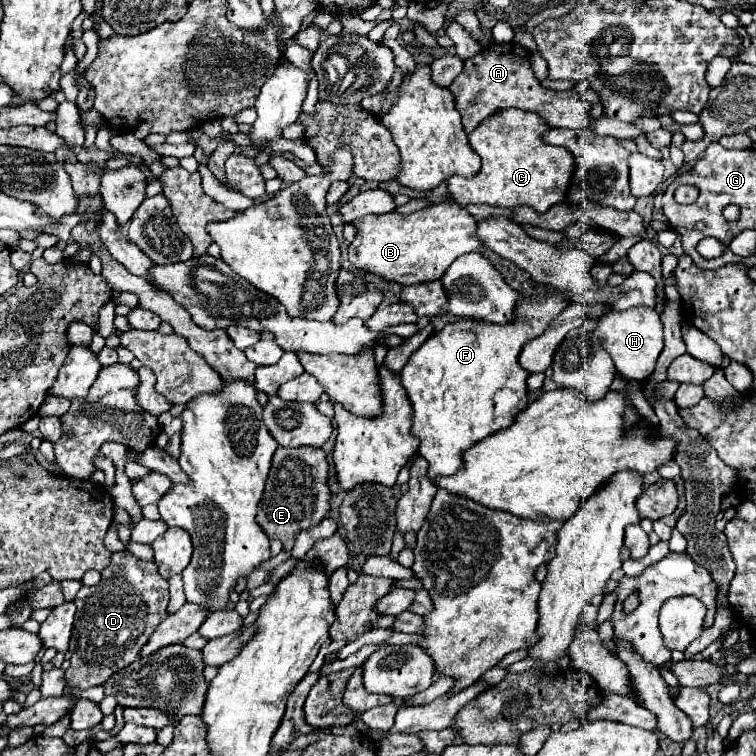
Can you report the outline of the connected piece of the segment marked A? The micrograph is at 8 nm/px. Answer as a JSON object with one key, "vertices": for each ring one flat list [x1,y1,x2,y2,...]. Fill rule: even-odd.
{"vertices":[[493,44,483,48,477,56,465,60,463,72,453,80,449,90,455,96,455,106,463,116,463,128,469,134,481,120,501,108,521,108,539,114,551,128,587,128,589,104,579,98,575,90,549,90,535,78,529,52,519,44]]}

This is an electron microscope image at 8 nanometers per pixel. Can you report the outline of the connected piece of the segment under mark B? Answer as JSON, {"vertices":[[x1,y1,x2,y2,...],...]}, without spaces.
{"vertices":[[455,202,431,204,407,216,399,212,367,214,351,224,357,230,349,248,351,266,399,284,439,280,455,258,465,252,483,250,481,240,475,234,477,220,465,212,465,208,455,206]]}

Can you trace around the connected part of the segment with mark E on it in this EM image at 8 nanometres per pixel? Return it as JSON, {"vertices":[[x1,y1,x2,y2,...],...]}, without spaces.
{"vertices":[[279,446,273,454,271,472,267,478,267,486,263,498,259,502,257,522,265,530,271,540,279,540,283,550,289,552,295,544,299,532,319,524,331,510,331,492,327,486,329,464,325,452,315,446,299,446,299,448,283,448]]}

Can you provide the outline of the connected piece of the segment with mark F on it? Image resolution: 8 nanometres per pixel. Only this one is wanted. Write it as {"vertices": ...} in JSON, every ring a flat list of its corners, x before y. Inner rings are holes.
{"vertices":[[535,282,529,296,519,298,515,306,515,318,507,324,493,324,479,320,461,320,445,324,443,330,429,336,409,358,409,362,399,372,401,384,407,390,407,398,413,406,411,434,421,440,419,454,429,462,429,476,451,476,461,468,461,452,471,448,485,436,511,426,515,416,529,404,527,400,527,376,529,372,519,364,521,348,545,332,551,318,555,318,569,304,567,294,555,290,553,286,543,286]]}

